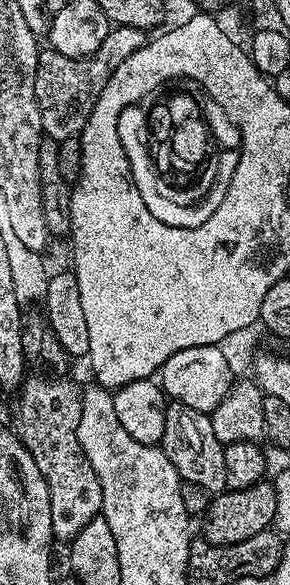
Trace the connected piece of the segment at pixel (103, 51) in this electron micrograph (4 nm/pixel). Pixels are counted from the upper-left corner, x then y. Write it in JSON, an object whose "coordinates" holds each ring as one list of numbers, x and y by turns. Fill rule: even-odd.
{"coordinates":[[119,24,111,27,104,42,100,42,100,50,80,60,68,58,55,48,43,47,38,54,34,83,43,133,59,142,78,136,88,122,108,78,112,78,116,66,120,66,120,62,124,62,128,54,136,54,136,50,146,45,147,39,147,33,143,29]]}

